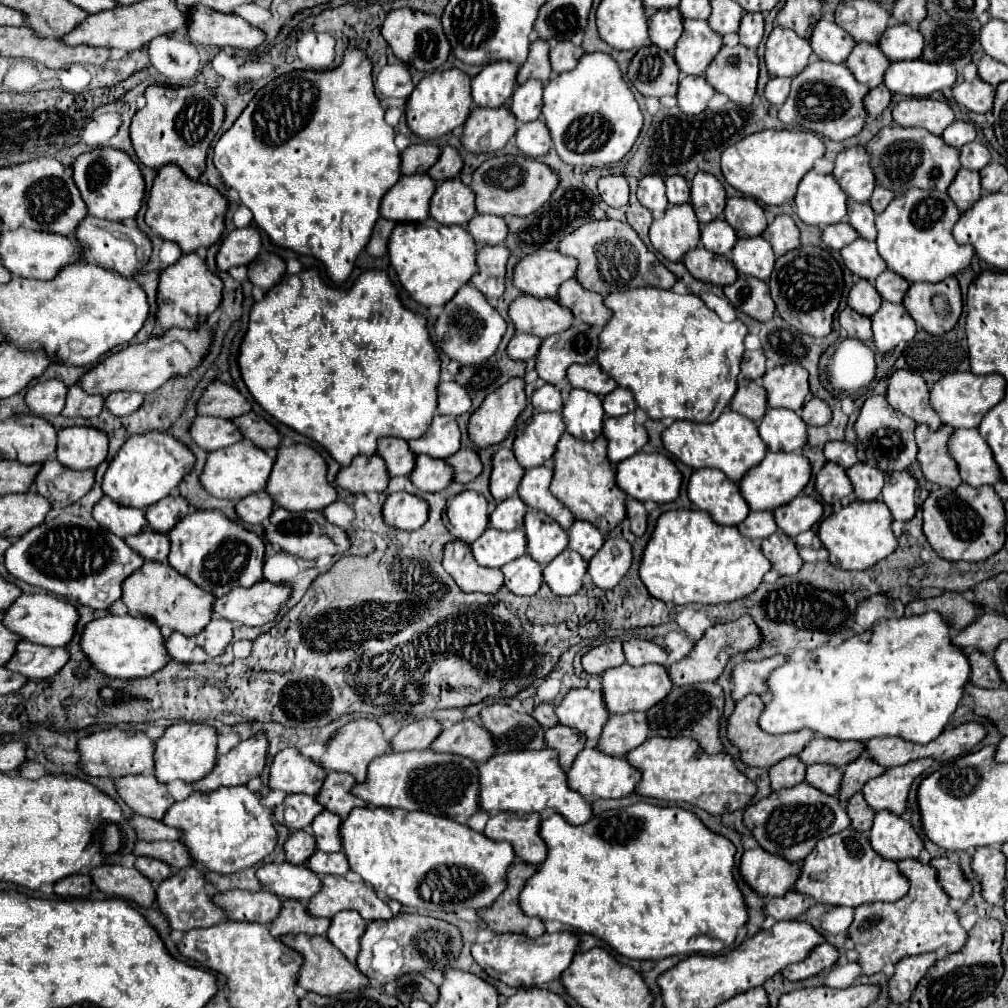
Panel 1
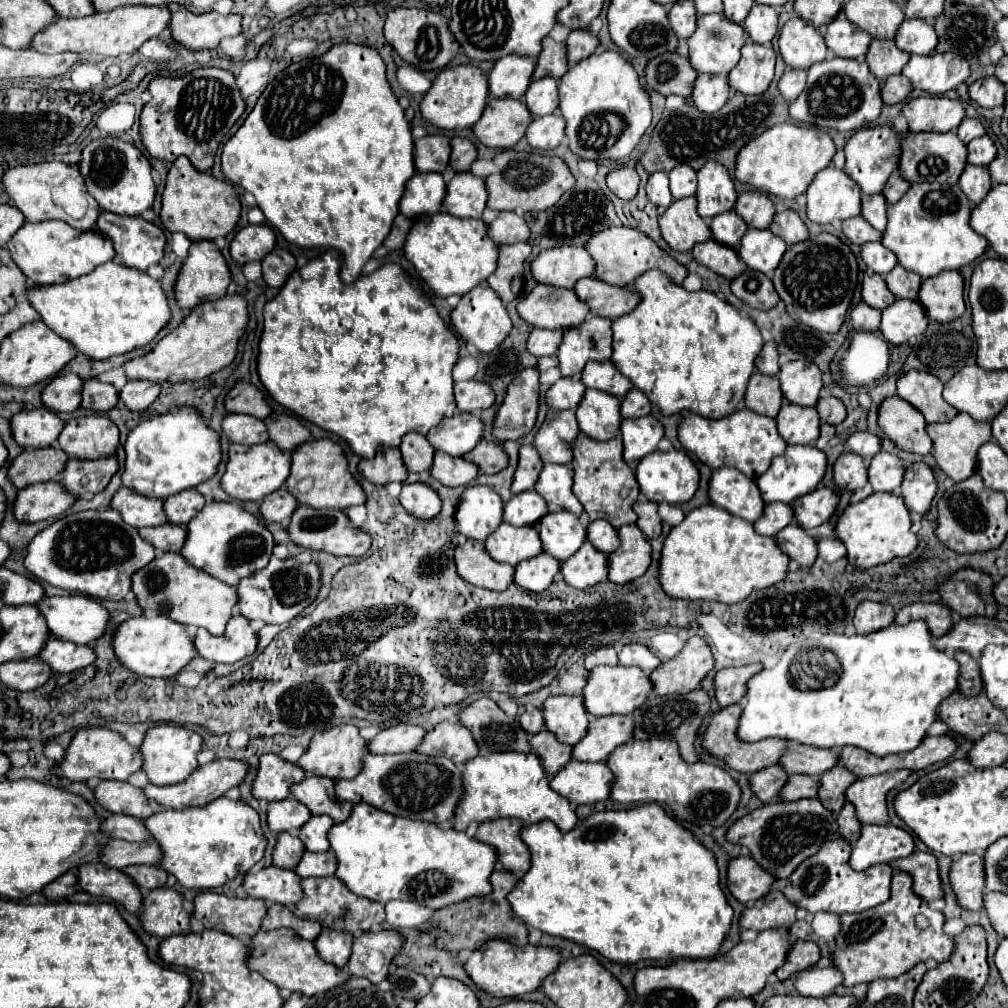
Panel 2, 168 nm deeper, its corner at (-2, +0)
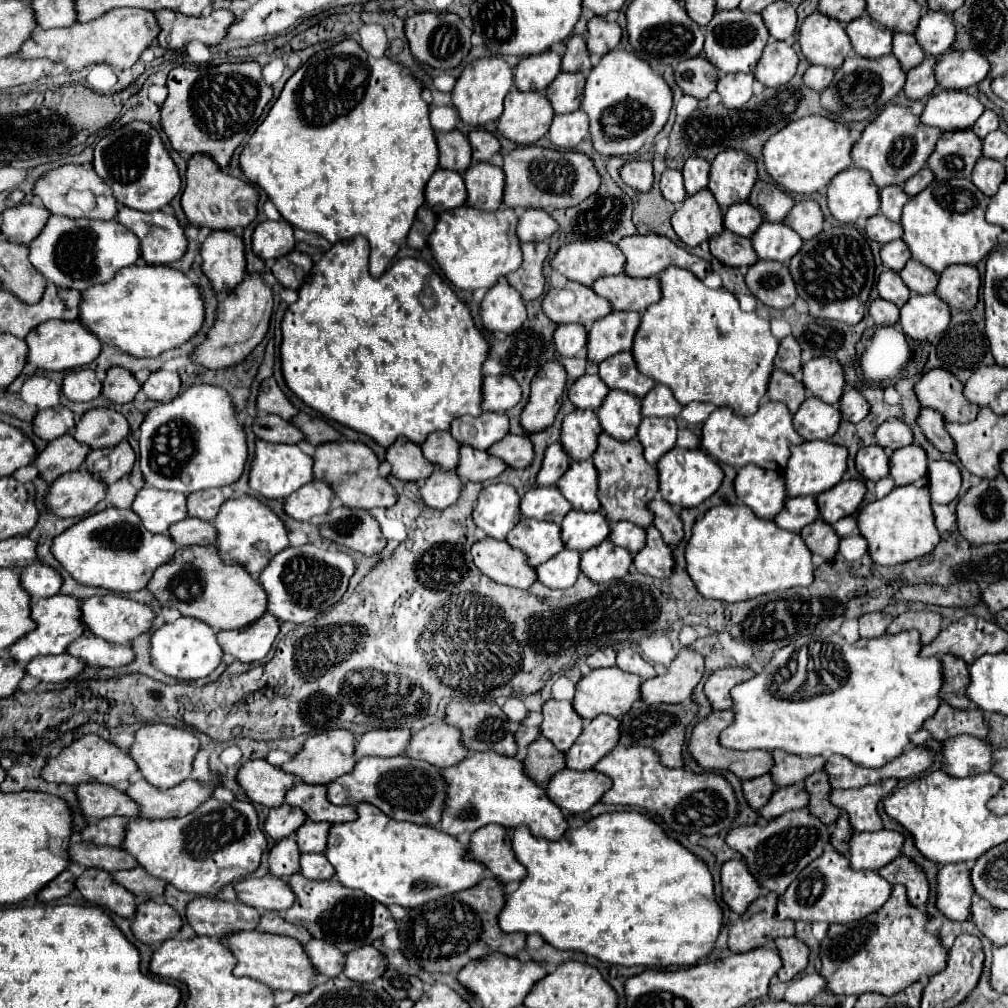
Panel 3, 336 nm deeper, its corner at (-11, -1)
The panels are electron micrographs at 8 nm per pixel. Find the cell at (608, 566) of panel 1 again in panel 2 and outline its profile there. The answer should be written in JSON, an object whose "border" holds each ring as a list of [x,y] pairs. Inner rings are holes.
{"border":[[[636,524],[622,526],[618,532],[622,546],[610,554],[608,578],[616,584],[628,584],[648,570],[652,562],[652,548]]]}

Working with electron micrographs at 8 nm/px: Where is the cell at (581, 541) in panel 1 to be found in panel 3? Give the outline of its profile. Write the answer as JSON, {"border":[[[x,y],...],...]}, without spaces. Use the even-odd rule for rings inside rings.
{"border":[[[617,521],[617,523],[611,525],[609,539],[615,545],[619,545],[619,547],[631,551],[631,553],[637,553],[645,545],[645,529],[633,525],[629,521]]]}

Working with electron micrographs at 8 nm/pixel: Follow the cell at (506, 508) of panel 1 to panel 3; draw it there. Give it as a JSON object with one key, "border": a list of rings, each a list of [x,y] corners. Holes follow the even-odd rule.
{"border":[[[535,487],[521,497],[521,515],[539,521],[557,521],[571,511],[571,503],[563,499],[557,487]]]}

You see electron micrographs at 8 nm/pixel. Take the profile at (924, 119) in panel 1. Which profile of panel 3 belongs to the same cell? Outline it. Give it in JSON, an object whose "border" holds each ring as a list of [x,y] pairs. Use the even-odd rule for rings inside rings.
{"border":[[[941,91],[929,97],[921,121],[941,131],[961,131],[963,127],[971,129],[983,111],[985,107],[965,91]]]}

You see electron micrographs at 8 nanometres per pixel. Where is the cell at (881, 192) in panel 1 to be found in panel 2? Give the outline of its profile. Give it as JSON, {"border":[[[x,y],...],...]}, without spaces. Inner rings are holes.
{"border":[[[894,172],[892,176],[890,176],[890,180],[886,182],[886,188],[884,188],[884,196],[886,196],[886,200],[888,200],[888,204],[892,204],[892,202],[898,202],[904,194],[906,194],[906,190],[910,188],[912,184],[908,182],[908,180],[904,180],[902,176],[900,176],[900,172]]]}

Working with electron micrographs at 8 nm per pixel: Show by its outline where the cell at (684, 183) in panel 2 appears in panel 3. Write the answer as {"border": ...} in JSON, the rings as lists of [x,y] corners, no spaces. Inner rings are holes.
{"border":[[[689,159],[683,165],[683,179],[685,179],[685,191],[687,195],[695,195],[709,183],[709,163],[705,159]]]}

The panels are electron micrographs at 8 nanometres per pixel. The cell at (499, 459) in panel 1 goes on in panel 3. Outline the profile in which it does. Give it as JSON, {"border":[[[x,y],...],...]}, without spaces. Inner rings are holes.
{"border":[[[553,443],[547,447],[545,451],[545,459],[543,459],[543,465],[537,473],[537,485],[543,487],[543,485],[555,485],[557,479],[567,471],[569,467],[569,459],[567,455],[563,453],[561,445],[559,443]]]}

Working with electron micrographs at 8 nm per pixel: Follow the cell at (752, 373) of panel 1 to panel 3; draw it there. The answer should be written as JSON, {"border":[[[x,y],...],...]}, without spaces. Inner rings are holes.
{"border":[[[785,337],[779,345],[779,351],[777,351],[777,357],[775,357],[775,367],[783,369],[785,373],[795,375],[801,369],[799,357],[801,357],[799,343],[793,337]]]}

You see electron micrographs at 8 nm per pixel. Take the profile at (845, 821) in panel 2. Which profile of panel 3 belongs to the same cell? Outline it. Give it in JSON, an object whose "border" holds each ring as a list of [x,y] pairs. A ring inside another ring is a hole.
{"border":[[[841,813],[839,815],[839,819],[837,819],[837,825],[835,825],[835,829],[833,829],[833,835],[831,835],[831,843],[833,843],[833,847],[839,851],[839,853],[845,853],[845,855],[849,855],[849,837],[851,837],[853,833],[851,833],[851,821],[849,821],[849,817],[845,815],[845,813]]]}

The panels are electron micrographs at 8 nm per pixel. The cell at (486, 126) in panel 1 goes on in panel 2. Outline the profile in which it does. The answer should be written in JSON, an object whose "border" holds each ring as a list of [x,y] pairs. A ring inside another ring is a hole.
{"border":[[[490,98],[482,118],[474,124],[474,134],[484,146],[512,148],[534,120],[522,100]]]}

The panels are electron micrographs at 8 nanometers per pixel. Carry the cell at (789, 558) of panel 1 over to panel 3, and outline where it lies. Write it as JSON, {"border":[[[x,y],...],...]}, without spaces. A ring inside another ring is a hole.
{"border":[[[817,519],[801,529],[801,537],[813,555],[821,555],[825,561],[831,561],[839,549],[839,537],[833,527],[823,519]]]}

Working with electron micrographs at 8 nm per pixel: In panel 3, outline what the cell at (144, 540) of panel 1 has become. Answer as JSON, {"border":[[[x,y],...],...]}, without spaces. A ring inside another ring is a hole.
{"border":[[[187,517],[169,529],[169,537],[179,547],[189,545],[211,545],[215,541],[215,529],[209,521],[199,521],[195,517]]]}

